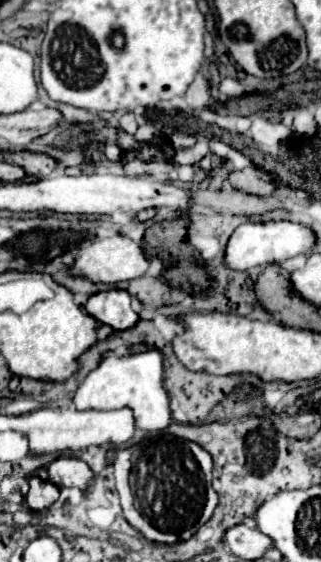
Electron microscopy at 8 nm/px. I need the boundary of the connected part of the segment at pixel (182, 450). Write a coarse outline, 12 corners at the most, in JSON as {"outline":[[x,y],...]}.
{"outline":[[157,433],[107,455],[147,541],[187,541],[219,501],[197,443]]}

